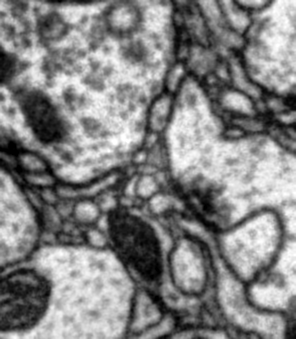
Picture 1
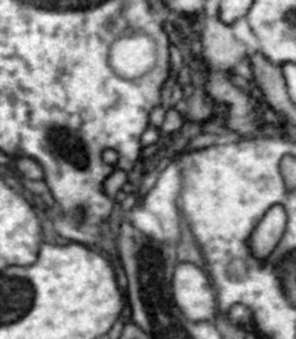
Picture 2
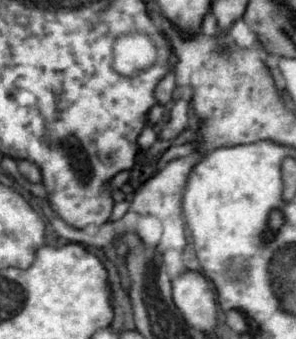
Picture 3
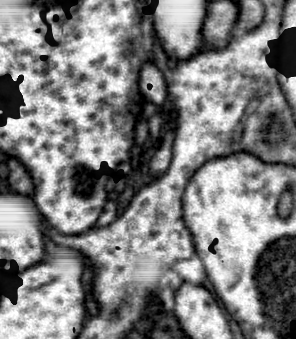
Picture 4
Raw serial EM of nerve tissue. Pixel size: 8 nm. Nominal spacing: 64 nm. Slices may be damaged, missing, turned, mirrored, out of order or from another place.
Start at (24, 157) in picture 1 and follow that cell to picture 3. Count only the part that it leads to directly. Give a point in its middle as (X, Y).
(29, 170)

